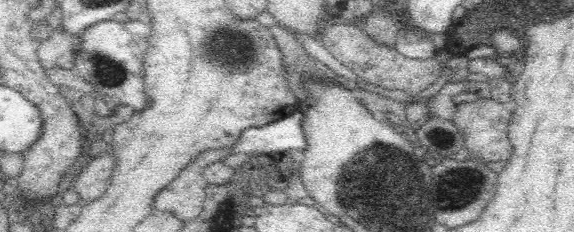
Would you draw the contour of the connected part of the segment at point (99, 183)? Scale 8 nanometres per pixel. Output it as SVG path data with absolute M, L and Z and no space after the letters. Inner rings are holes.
M110 152L103 156L90 158L88 164L76 175L71 188L79 194L80 198L84 198L87 203L103 198L114 165L115 156Z

